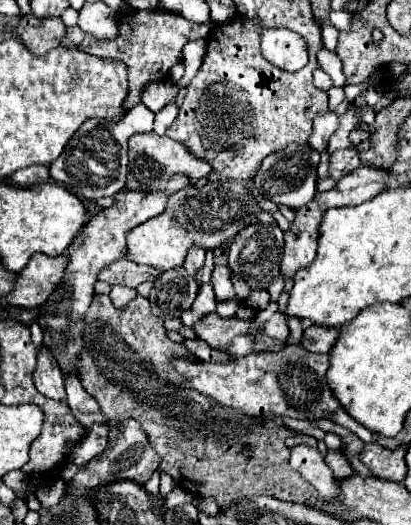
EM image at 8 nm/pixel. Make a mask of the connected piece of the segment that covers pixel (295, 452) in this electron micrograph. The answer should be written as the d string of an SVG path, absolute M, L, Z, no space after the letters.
M296 445L290 449L290 467L296 469L314 489L318 491L318 501L332 501L338 495L338 483L332 469L324 463L322 453L316 447Z

